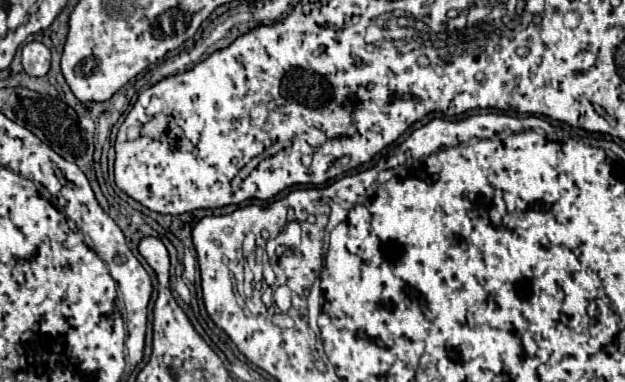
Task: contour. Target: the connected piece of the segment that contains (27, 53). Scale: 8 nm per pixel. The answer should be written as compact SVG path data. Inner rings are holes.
M29 42L23 46L23 70L29 76L45 76L51 68L51 52L43 42Z

